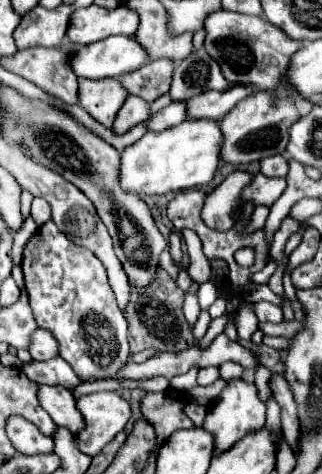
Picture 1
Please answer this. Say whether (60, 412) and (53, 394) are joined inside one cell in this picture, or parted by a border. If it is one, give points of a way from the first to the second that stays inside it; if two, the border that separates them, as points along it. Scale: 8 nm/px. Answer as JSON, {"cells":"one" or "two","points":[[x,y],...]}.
{"cells":"one","points":[[53,409]]}

